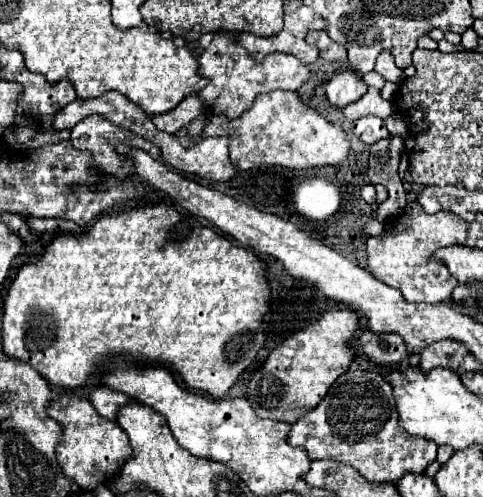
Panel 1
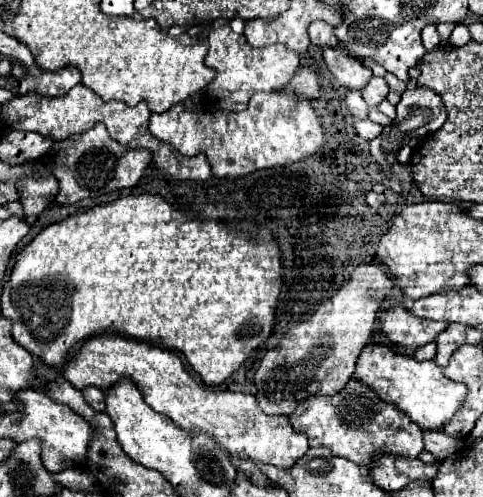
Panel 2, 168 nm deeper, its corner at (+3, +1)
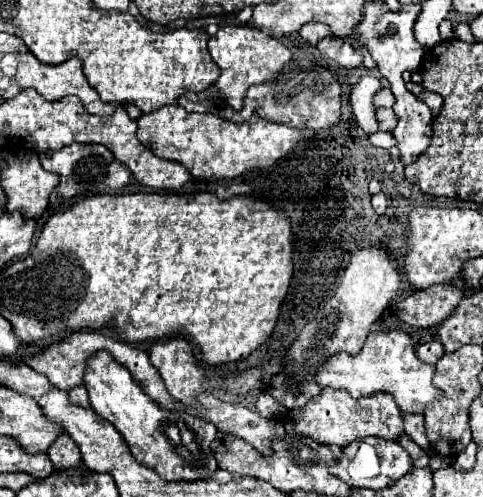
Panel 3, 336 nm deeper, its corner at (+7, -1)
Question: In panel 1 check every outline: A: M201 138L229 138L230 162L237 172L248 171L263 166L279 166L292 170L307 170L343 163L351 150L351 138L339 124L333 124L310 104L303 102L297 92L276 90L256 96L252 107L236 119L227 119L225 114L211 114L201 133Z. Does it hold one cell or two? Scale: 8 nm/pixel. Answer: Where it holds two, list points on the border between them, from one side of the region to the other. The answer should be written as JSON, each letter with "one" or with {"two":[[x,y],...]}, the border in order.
{"A":"one"}

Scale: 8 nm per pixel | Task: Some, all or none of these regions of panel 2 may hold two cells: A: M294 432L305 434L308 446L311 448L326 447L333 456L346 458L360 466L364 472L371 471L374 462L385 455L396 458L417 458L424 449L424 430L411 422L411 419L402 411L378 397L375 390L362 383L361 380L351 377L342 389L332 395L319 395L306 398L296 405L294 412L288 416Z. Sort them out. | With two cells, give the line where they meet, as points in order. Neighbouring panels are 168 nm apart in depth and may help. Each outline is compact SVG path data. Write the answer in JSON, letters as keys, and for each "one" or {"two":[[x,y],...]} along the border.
{"A":"one"}

